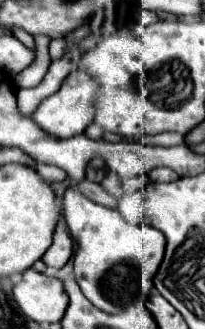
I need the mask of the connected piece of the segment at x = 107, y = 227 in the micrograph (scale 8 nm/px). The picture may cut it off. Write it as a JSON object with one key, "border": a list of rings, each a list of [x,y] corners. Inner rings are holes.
{"border":[[[68,188],[64,194],[62,216],[76,242],[74,276],[84,296],[100,310],[108,312],[114,306],[126,308],[136,300],[146,300],[154,288],[152,278],[162,262],[166,240],[150,226],[134,226],[114,210],[100,206],[80,192]]]}

